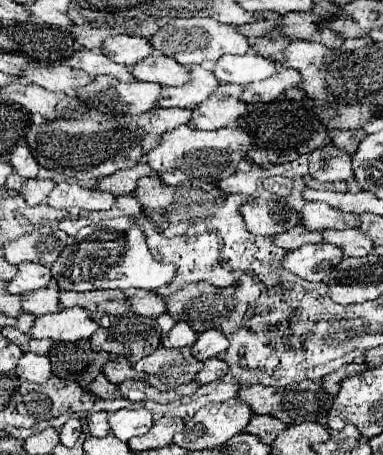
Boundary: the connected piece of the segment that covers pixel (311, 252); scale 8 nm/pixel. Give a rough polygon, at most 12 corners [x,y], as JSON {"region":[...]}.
{"region":[[317,243],[293,249],[283,269],[323,281],[341,261],[339,247]]}

